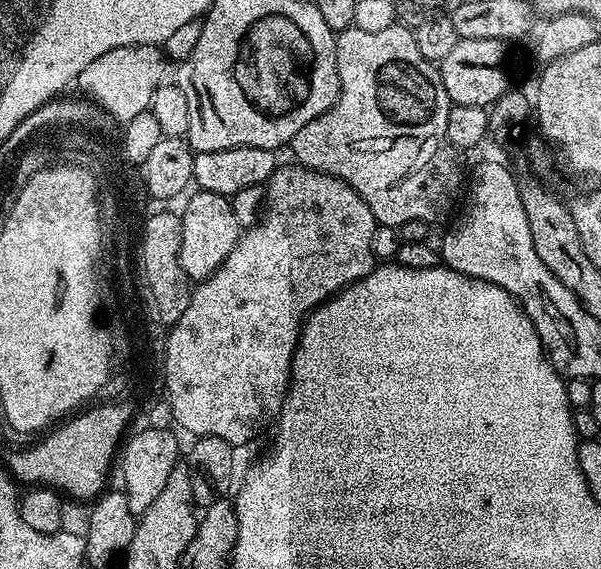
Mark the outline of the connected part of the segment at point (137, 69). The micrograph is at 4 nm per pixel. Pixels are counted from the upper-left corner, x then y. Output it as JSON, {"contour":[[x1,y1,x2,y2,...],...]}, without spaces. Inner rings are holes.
{"contour":[[126,45,102,53,102,57,90,61,86,69,76,78,75,86,86,93,102,110,109,111,123,125,130,122,138,113,149,110,152,98,160,84,165,82,164,63,166,56,159,46]]}

